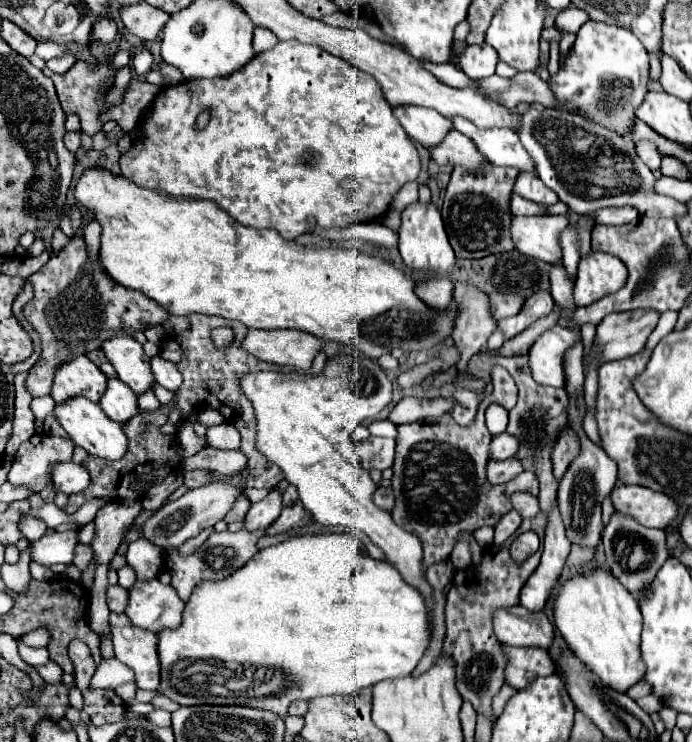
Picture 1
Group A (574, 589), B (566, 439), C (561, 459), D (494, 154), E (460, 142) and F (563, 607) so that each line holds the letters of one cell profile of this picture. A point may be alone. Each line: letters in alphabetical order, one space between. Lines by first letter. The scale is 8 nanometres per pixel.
A F
B C
D
E

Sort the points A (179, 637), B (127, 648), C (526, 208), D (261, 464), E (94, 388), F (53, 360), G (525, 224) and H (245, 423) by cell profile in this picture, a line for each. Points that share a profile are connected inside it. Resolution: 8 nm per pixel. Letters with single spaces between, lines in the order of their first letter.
A
B
C
D H
E
F
G

